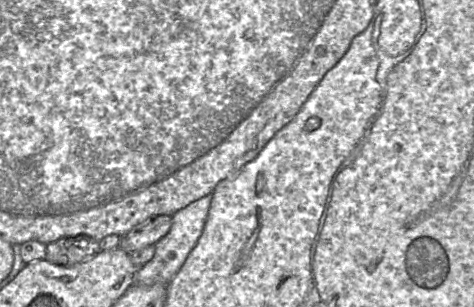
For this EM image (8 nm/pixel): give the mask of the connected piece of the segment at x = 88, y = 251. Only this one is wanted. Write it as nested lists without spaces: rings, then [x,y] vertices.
[[[88,236],[62,238],[46,246],[46,258],[60,266],[72,266],[101,251],[99,242]]]

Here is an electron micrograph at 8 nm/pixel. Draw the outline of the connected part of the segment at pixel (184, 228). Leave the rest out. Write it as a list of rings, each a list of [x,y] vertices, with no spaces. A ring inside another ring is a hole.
[[[212,194],[206,195],[188,206],[180,209],[172,217],[172,225],[168,233],[154,244],[155,253],[149,262],[138,268],[136,282],[140,285],[168,284],[186,261],[203,231]]]

